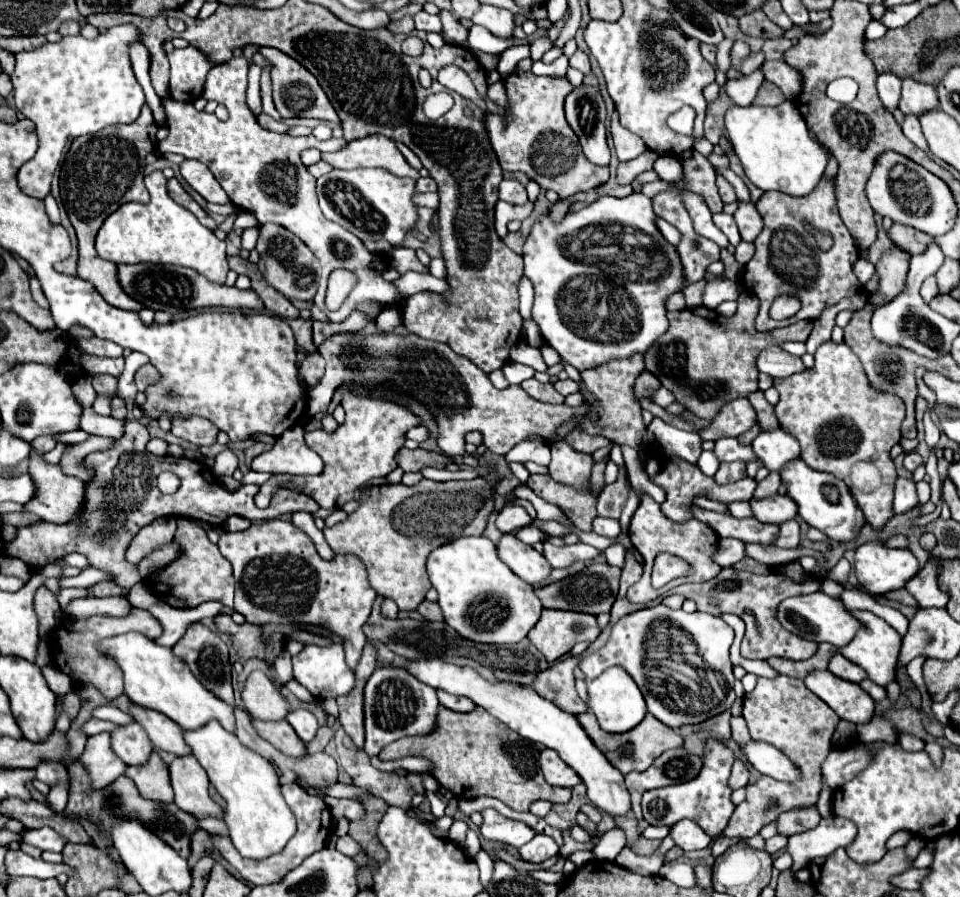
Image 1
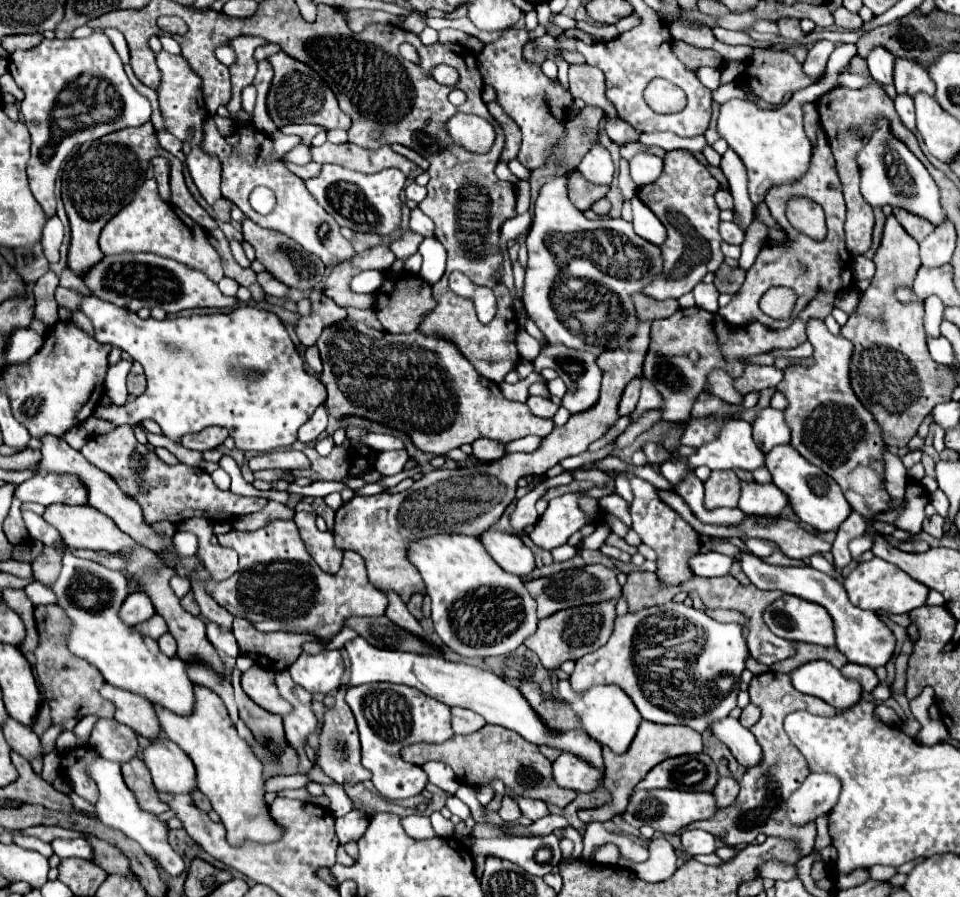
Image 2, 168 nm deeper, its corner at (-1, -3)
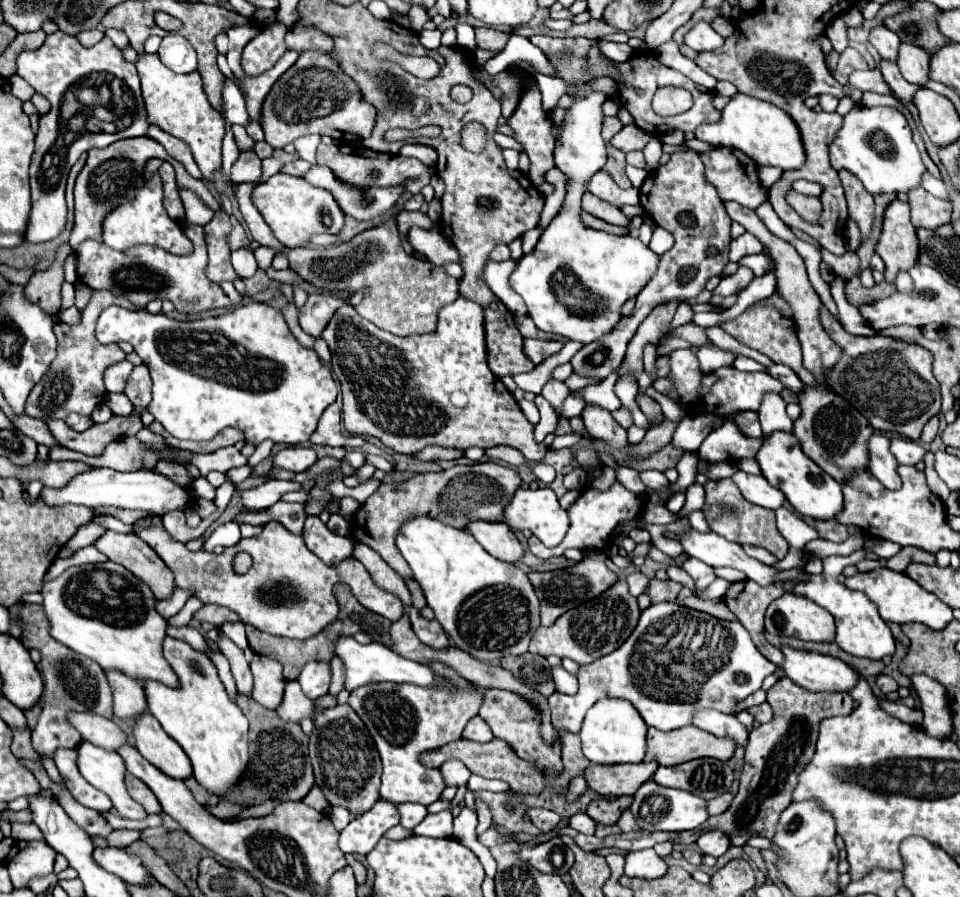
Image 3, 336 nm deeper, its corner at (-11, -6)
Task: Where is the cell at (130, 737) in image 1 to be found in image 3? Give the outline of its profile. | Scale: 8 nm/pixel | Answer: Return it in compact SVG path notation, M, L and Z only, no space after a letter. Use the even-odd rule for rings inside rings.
M68 711L66 717L70 725L80 731L84 741L90 741L102 749L116 751L120 745L126 743L124 731L112 719L94 713L78 713L78 711Z

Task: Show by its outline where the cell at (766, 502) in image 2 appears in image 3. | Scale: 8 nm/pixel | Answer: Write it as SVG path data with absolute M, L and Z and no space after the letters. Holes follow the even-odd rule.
M736 471L732 475L732 481L736 483L744 499L748 499L754 505L778 509L786 499L784 493L780 493L780 489L774 489L762 475L748 475L744 471Z

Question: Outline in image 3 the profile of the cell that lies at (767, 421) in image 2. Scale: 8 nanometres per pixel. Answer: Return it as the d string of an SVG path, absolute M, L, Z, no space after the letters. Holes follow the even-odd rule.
M766 393L758 415L764 435L770 435L772 431L792 431L792 419L786 413L786 401L780 397L780 393Z

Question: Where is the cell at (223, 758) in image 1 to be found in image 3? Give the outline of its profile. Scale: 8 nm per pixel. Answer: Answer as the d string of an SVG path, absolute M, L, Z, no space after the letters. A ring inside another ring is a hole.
M172 637L164 639L164 659L170 663L174 673L178 675L178 687L166 687L162 683L142 683L146 693L148 711L160 721L162 729L186 751L192 763L194 779L206 787L214 795L224 795L230 787L238 783L238 777L244 773L248 763L248 721L240 707L228 697L214 663L208 659L206 653L192 649L186 641L178 641Z

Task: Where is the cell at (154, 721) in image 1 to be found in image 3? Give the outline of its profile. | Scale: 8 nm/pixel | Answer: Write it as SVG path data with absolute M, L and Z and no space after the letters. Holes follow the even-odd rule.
M106 671L106 679L110 683L114 695L114 715L120 719L134 719L146 711L146 695L142 683L126 677L118 671Z

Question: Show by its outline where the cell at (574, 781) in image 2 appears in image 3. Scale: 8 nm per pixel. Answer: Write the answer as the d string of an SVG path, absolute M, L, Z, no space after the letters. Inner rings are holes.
M642 761L636 765L590 765L586 769L586 783L600 795L634 795L658 769L658 761Z

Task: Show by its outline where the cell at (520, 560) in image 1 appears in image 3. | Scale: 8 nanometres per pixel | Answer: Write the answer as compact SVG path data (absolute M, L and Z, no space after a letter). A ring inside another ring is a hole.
M472 521L466 525L466 531L476 537L476 541L496 559L506 563L516 563L522 559L524 551L514 531L506 523L488 523Z

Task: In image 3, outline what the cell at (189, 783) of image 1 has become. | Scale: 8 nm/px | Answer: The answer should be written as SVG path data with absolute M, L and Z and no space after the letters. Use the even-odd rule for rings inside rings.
M142 713L134 719L134 745L140 755L162 773L174 779L186 779L192 775L192 765L186 753L170 735L166 735L162 725L150 713Z

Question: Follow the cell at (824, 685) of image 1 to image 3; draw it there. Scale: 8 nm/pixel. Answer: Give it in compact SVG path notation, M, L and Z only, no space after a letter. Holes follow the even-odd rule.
M792 647L780 649L784 653L780 669L808 691L850 691L858 681L856 671L836 657Z

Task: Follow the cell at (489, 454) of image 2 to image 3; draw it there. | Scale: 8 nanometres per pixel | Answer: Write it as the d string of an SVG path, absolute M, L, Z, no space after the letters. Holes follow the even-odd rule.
M492 447L492 449L486 449L486 455L494 461L502 461L502 463L510 463L510 465L522 465L526 461L522 457L522 453L518 453L512 447Z

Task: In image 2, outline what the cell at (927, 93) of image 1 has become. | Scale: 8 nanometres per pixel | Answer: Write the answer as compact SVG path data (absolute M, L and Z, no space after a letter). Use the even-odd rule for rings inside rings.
M896 58L894 64L894 86L898 94L908 94L908 96L916 96L918 92L926 92L926 94L934 94L934 82L928 76L928 70L922 68L916 62L910 62L906 58Z

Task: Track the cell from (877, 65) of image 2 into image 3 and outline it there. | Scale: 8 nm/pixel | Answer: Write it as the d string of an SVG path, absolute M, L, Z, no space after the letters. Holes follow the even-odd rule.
M876 25L870 31L870 43L878 49L878 55L888 59L888 61L896 61L898 57L898 47L900 47L900 39L894 31L886 29L884 25Z

